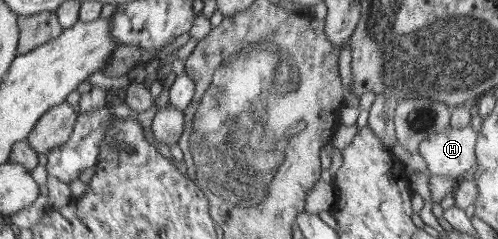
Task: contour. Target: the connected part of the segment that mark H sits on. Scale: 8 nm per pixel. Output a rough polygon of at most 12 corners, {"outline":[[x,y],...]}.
{"outline":[[448,125],[416,153],[430,177],[453,178],[475,165],[476,133]]}

